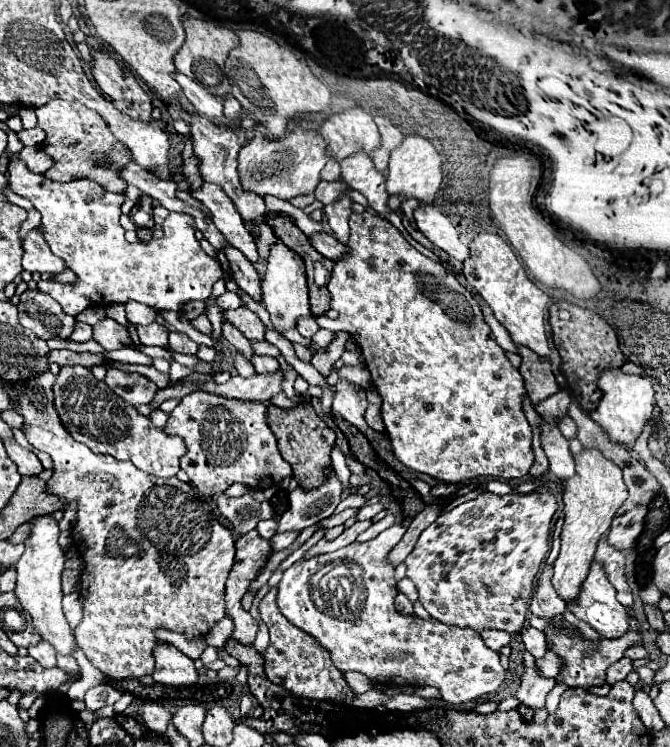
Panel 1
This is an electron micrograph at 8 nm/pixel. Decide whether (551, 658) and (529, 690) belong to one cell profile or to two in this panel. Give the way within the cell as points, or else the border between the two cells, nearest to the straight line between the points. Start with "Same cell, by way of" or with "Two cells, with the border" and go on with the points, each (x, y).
Two cells, with the border (535, 659), (537, 668), (539, 669), (539, 674), (541, 674), (542, 677), (556, 678)

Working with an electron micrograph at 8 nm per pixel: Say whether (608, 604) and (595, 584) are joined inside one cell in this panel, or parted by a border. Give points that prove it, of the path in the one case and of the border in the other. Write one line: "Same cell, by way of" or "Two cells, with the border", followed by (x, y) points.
Same cell, by way of (609, 603)

